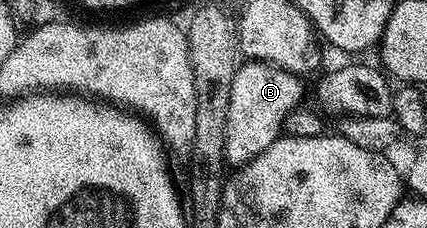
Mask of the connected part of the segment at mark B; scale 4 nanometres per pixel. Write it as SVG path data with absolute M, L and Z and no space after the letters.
M245 60L238 67L235 82L231 82L231 106L227 106L225 131L225 163L230 169L244 168L281 137L287 114L304 101L301 99L305 96L305 83L300 76L258 60Z

